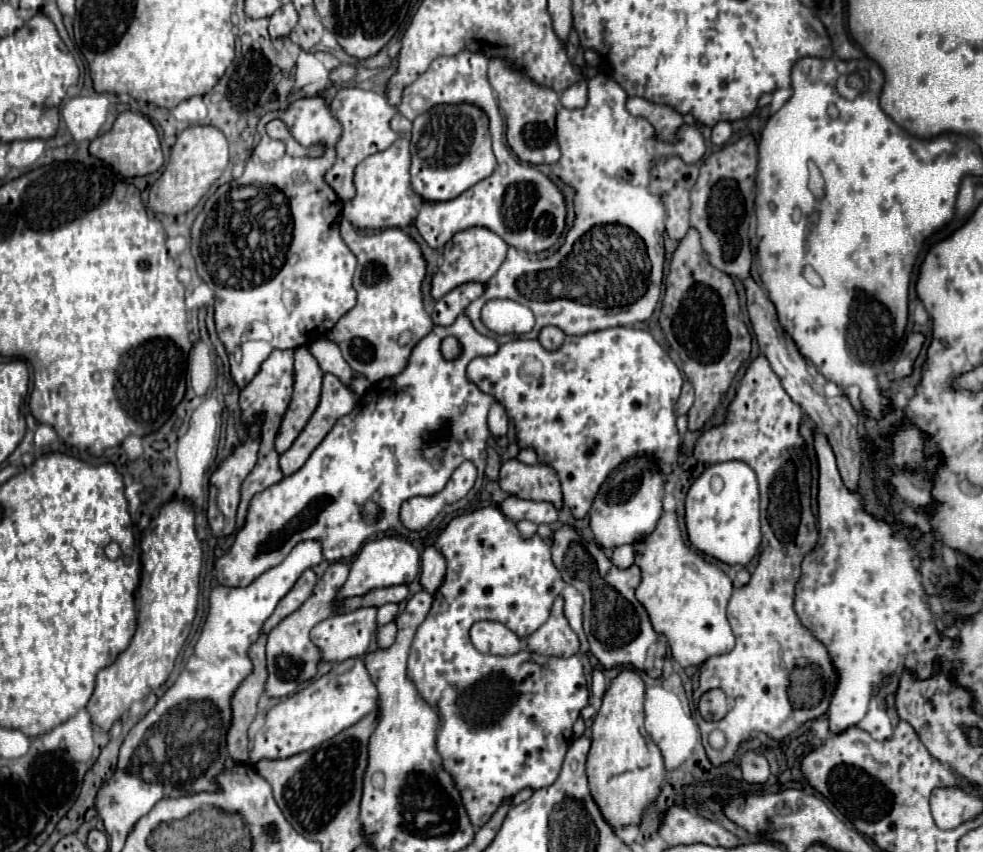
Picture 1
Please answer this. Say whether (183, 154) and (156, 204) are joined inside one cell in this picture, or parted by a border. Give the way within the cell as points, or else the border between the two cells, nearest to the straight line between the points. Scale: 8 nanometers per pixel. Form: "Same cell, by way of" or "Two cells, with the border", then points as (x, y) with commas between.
Same cell, by way of (167, 180)

